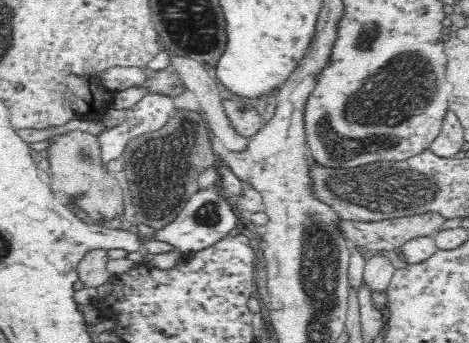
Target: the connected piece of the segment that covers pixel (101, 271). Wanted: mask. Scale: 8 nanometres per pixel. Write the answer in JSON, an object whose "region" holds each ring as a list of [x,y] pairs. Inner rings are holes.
{"region":[[[97,248],[86,251],[77,267],[78,279],[90,288],[105,285],[113,278],[107,270],[108,261],[109,255],[105,249]]]}

